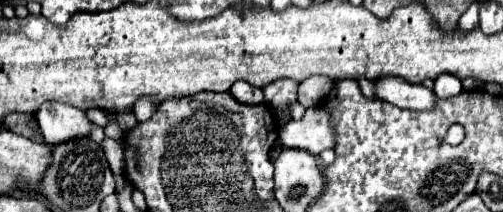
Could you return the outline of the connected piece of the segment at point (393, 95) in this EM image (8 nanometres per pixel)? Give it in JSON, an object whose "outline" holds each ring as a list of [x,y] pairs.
{"outline":[[[384,75],[382,79],[374,81],[374,93],[378,99],[388,101],[402,109],[432,109],[436,103],[434,91],[426,89],[424,85],[412,85],[404,79]]]}

